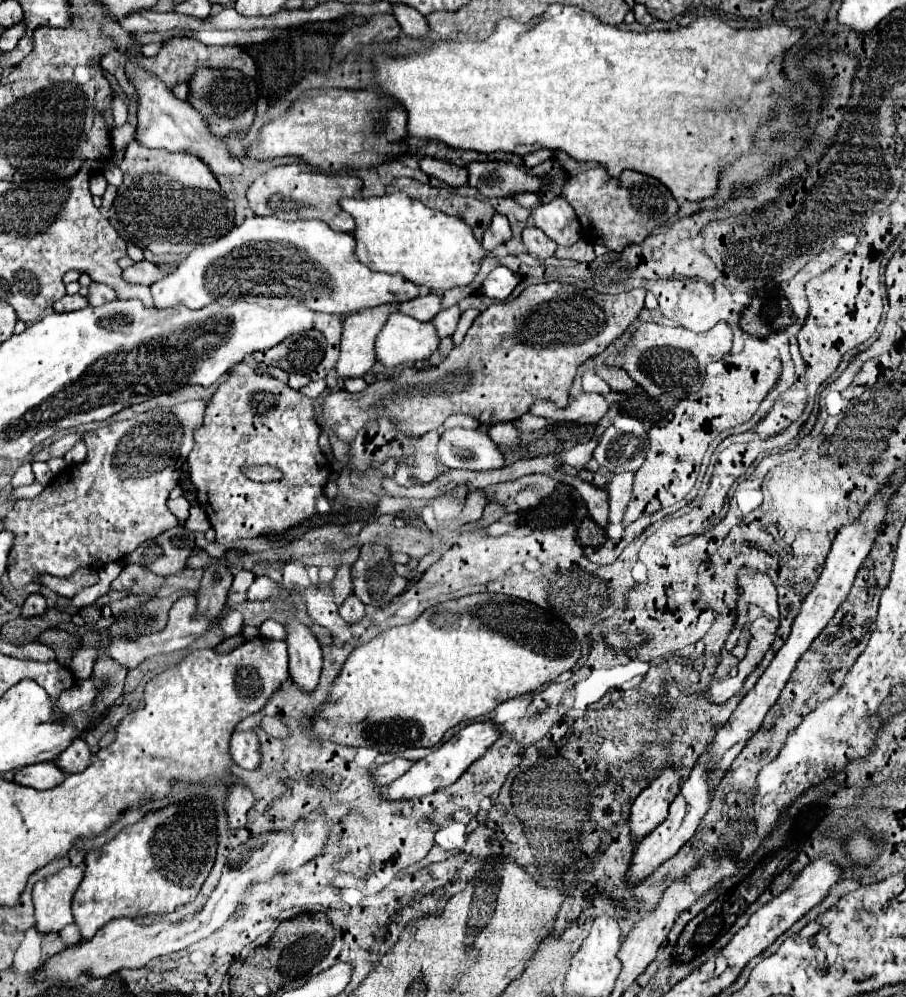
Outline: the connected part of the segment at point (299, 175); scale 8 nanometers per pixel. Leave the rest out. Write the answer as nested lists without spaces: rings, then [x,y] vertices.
[[[299,165],[271,167],[247,189],[249,207],[257,215],[273,215],[279,219],[313,219],[321,217],[331,229],[351,233],[355,223],[349,213],[339,207],[341,197],[353,197],[361,189],[361,179],[353,175],[327,175],[321,171],[303,171]]]

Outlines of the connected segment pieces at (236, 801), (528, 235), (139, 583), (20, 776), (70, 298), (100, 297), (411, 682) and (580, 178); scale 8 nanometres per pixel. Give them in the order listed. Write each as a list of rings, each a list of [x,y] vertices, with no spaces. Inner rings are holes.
[[[233,787],[227,799],[227,815],[231,827],[243,827],[247,821],[247,811],[253,807],[253,795],[245,787]]]
[[[525,227],[523,229],[523,245],[527,249],[527,253],[539,257],[539,259],[547,259],[555,253],[557,243],[553,243],[541,229],[537,227]]]
[[[137,565],[123,567],[121,575],[111,583],[111,589],[123,591],[129,589],[133,595],[157,595],[157,591],[165,585],[165,577],[157,577],[151,571],[145,571]]]
[[[45,761],[45,763],[35,763],[35,765],[29,765],[29,767],[23,767],[13,777],[13,781],[17,785],[33,787],[37,791],[53,789],[59,783],[63,783],[63,779],[65,779],[65,775],[57,769],[57,765],[53,761]]]
[[[77,293],[77,295],[65,295],[65,297],[61,297],[53,305],[53,311],[55,313],[69,313],[69,311],[77,311],[77,309],[83,309],[83,307],[87,307],[87,299]]]
[[[93,283],[91,285],[91,293],[89,293],[89,303],[91,305],[103,305],[103,303],[109,303],[115,299],[115,291],[107,285],[99,285],[99,283]]]
[[[477,593],[477,595],[461,597],[461,599],[455,599],[455,601],[445,601],[445,603],[439,603],[435,607],[429,607],[427,611],[423,611],[413,623],[393,627],[393,631],[387,629],[381,635],[377,635],[375,639],[371,639],[369,643],[355,647],[349,653],[343,669],[339,671],[339,675],[331,683],[329,697],[325,699],[325,703],[321,703],[317,707],[317,713],[313,715],[315,717],[313,723],[307,723],[303,727],[303,731],[305,731],[305,735],[309,735],[313,741],[319,741],[319,743],[321,741],[331,741],[331,743],[347,745],[347,747],[375,747],[379,753],[397,753],[397,751],[405,751],[405,749],[411,749],[411,747],[433,747],[441,741],[441,737],[451,727],[459,725],[461,721],[471,721],[475,717],[487,715],[497,705],[501,705],[501,703],[505,703],[513,697],[533,693],[539,687],[543,687],[545,683],[551,683],[563,671],[573,669],[579,655],[581,655],[581,647],[579,647],[575,635],[569,631],[569,627],[557,615],[553,615],[553,613],[549,613],[549,611],[529,603],[529,601],[521,601],[521,599],[515,599],[515,597],[509,597],[509,595],[499,595],[499,593]]]
[[[603,167],[569,177],[563,185],[561,197],[575,209],[581,229],[593,229],[595,243],[603,243],[611,251],[623,251],[625,245],[641,243],[649,233],[665,225],[679,209],[669,189],[657,179],[637,171],[625,171],[619,179],[613,179]]]

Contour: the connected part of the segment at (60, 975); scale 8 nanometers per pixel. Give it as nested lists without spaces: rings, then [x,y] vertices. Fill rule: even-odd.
[[[337,803],[337,805],[315,809],[309,817],[299,819],[293,825],[293,831],[279,829],[279,831],[261,833],[257,837],[249,837],[243,845],[235,847],[229,853],[229,859],[223,867],[223,875],[221,875],[219,885],[209,895],[203,909],[199,913],[195,913],[191,919],[187,919],[187,921],[153,921],[149,925],[141,925],[135,919],[117,917],[117,919],[109,921],[107,925],[103,925],[89,941],[81,941],[73,947],[63,949],[61,953],[53,955],[41,967],[37,979],[69,981],[79,975],[109,977],[115,971],[139,969],[139,967],[145,967],[155,957],[187,949],[195,941],[209,937],[213,931],[217,931],[243,905],[243,895],[251,885],[257,885],[261,881],[271,881],[277,873],[297,871],[303,865],[307,865],[311,859],[321,855],[327,845],[333,821],[339,821],[349,813],[351,813],[351,807],[347,803]]]

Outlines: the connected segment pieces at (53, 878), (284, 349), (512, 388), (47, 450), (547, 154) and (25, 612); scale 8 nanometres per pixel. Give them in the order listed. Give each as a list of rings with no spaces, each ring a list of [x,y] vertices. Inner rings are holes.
[[[65,867],[55,875],[49,875],[35,883],[33,903],[35,903],[35,927],[37,931],[51,933],[61,931],[65,925],[73,923],[71,899],[83,879],[83,867]]]
[[[317,329],[305,331],[305,335],[297,335],[293,339],[285,339],[285,343],[279,343],[277,347],[271,347],[269,351],[259,351],[253,355],[257,361],[265,365],[281,367],[283,371],[295,371],[307,375],[321,363],[325,355],[325,337]]]
[[[561,283],[531,285],[519,297],[503,303],[493,303],[487,311],[483,311],[469,327],[463,343],[451,349],[441,365],[405,369],[405,381],[403,373],[395,373],[385,381],[369,385],[361,393],[347,393],[345,389],[329,393],[323,399],[323,407],[317,415],[317,425],[327,433],[337,435],[341,441],[353,443],[359,429],[377,417],[387,417],[395,423],[395,429],[399,433],[417,437],[425,431],[437,429],[453,413],[467,413],[481,423],[493,425],[519,419],[537,399],[551,399],[563,407],[569,399],[569,387],[573,383],[577,367],[587,359],[603,353],[613,343],[613,339],[617,339],[637,319],[639,311],[643,309],[645,293],[645,289],[633,289],[619,295],[601,295],[591,289],[567,291],[567,285]],[[525,301],[531,305],[527,311]]]
[[[69,433],[65,437],[61,437],[59,441],[51,443],[49,447],[43,447],[35,457],[33,461],[49,461],[49,457],[63,457],[69,449],[73,449],[79,441],[83,441],[83,435],[81,433]]]
[[[541,149],[541,151],[535,151],[535,153],[527,155],[527,157],[523,159],[523,163],[525,163],[527,167],[535,167],[535,165],[539,165],[539,163],[551,159],[551,157],[553,157],[553,151],[549,151],[549,149]]]
[[[31,593],[31,595],[25,599],[25,603],[23,603],[21,615],[23,615],[23,617],[33,617],[33,615],[41,615],[45,609],[47,609],[45,597],[39,595],[39,593]]]

